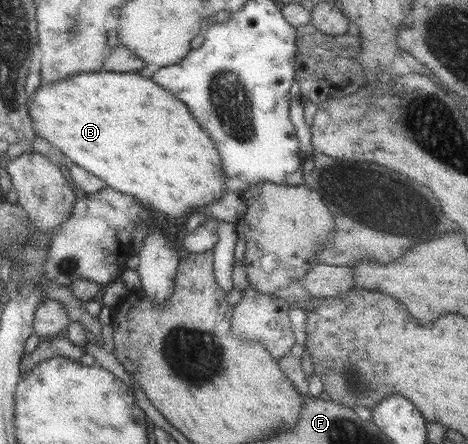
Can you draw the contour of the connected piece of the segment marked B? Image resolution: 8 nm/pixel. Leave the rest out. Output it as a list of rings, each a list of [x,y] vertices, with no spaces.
[[[81,72],[79,74],[63,77],[61,80],[53,81],[51,84],[40,83],[41,86],[33,92],[33,96],[26,100],[27,114],[32,122],[32,131],[36,136],[44,138],[53,148],[64,154],[66,159],[69,159],[72,164],[76,164],[83,168],[89,174],[100,178],[107,187],[113,190],[122,192],[126,195],[131,195],[144,206],[153,209],[155,212],[161,214],[165,219],[177,218],[187,212],[195,211],[198,206],[206,205],[208,202],[216,201],[224,190],[224,182],[221,173],[221,159],[213,148],[211,139],[205,134],[205,131],[195,124],[195,120],[191,118],[191,114],[187,112],[187,108],[175,100],[173,96],[169,96],[167,91],[155,84],[150,78],[139,75],[138,72]]]

